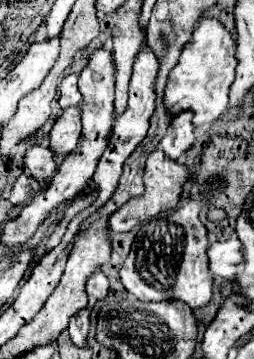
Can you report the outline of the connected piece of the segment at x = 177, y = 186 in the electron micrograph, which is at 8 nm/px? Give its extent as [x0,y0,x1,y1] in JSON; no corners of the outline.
[108,149,190,233]

